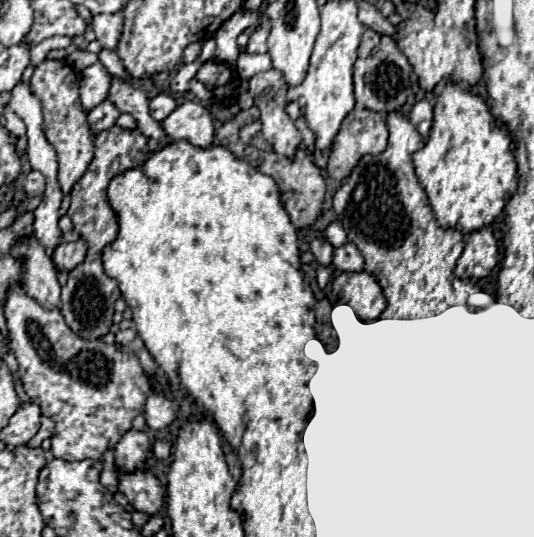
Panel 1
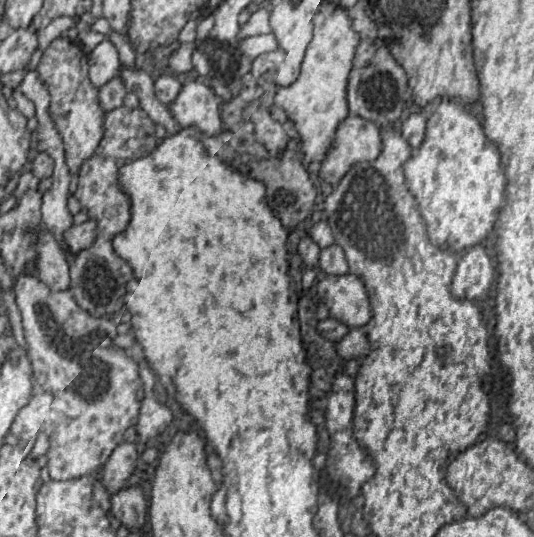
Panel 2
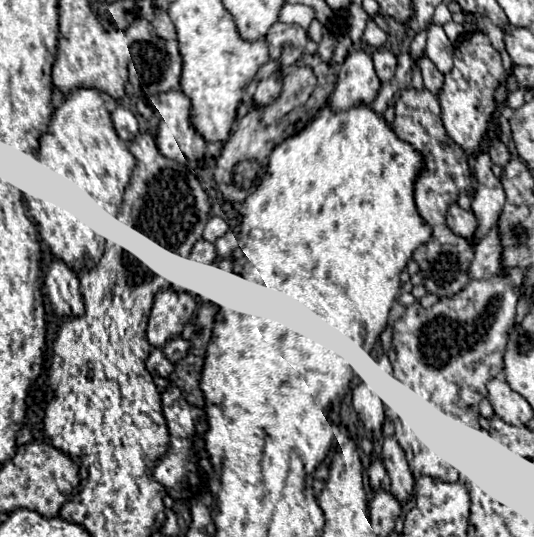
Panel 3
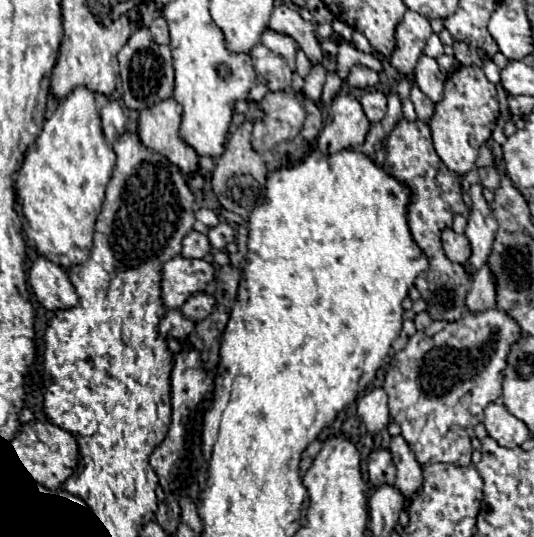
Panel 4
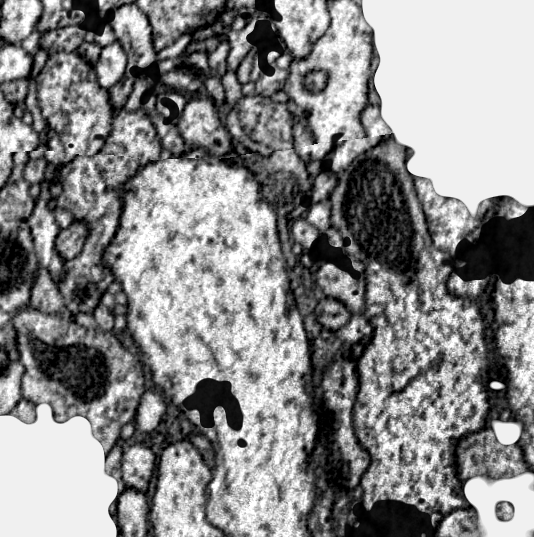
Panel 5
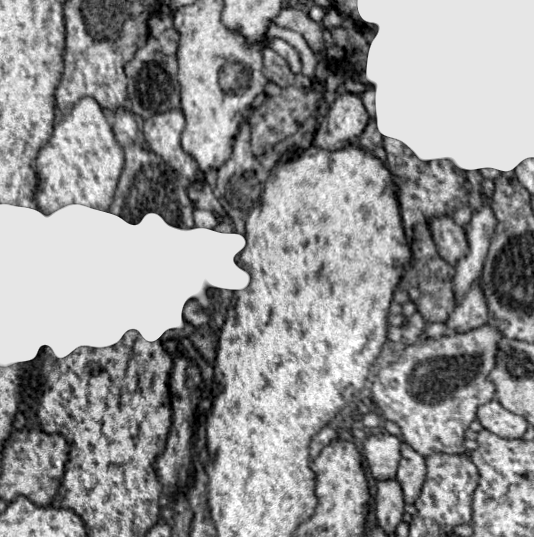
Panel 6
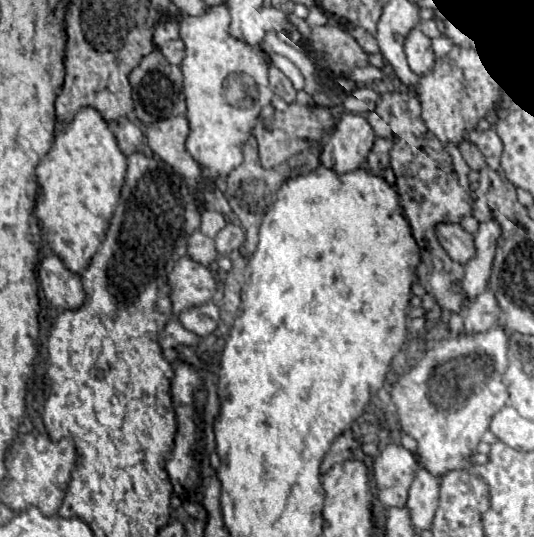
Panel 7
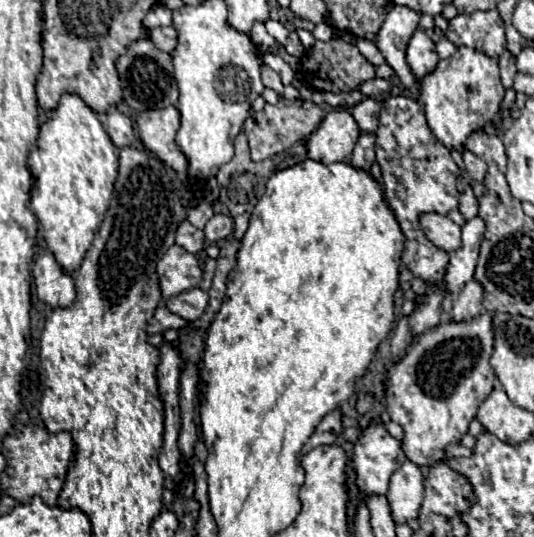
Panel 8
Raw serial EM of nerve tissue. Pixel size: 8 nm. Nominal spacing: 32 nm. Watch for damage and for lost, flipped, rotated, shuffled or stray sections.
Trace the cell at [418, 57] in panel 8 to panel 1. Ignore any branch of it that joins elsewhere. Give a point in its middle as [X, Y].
[94, 81]

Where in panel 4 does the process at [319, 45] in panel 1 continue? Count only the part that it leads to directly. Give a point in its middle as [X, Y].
[196, 44]

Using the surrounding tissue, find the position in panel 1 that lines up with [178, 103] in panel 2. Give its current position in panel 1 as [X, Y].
[173, 122]

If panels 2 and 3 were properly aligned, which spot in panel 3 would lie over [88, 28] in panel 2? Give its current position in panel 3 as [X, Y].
[453, 19]

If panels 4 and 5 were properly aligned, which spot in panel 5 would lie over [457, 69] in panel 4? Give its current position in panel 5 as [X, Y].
[78, 55]

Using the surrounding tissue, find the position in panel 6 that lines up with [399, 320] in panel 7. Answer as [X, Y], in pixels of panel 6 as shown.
[379, 326]

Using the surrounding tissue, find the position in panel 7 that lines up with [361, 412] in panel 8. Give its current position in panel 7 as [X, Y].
[378, 428]

